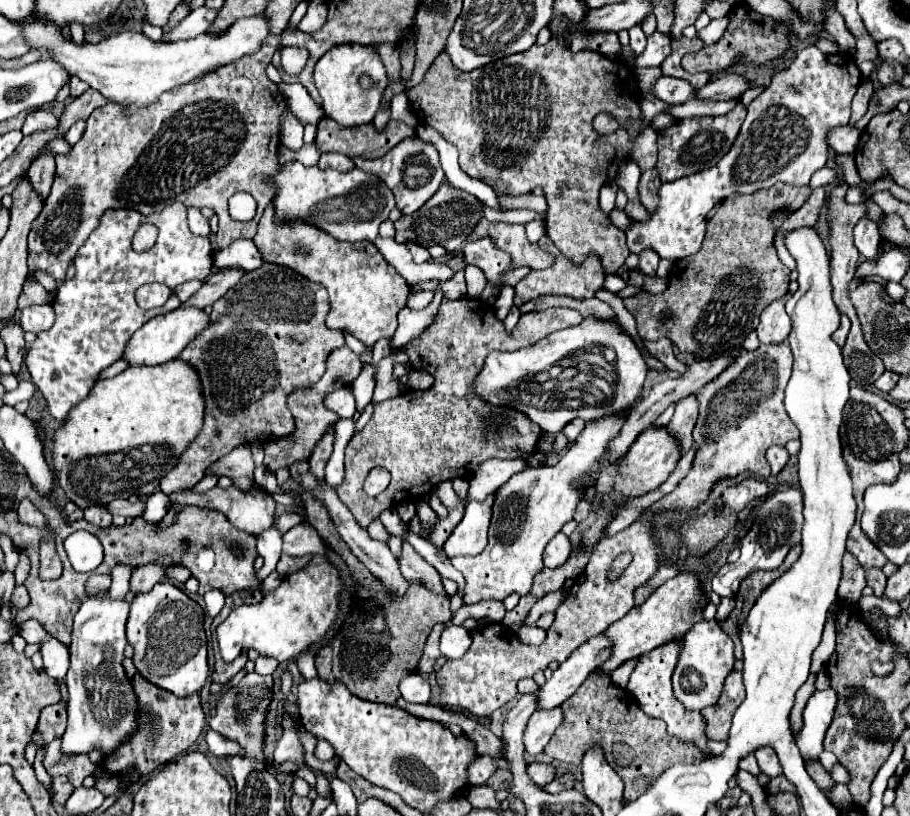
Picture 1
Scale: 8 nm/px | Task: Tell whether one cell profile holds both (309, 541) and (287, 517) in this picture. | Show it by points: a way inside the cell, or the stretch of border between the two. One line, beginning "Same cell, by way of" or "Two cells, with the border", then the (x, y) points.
Two cells, with the border (283, 535), (286, 534), (286, 532), (288, 532), (290, 528), (297, 526), (298, 524), (300, 524), (300, 522), (303, 521)

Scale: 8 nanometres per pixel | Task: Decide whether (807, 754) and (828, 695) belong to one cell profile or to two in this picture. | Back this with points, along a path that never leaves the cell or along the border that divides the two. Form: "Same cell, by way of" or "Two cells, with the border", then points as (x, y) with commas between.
Same cell, by way of (815, 725)

